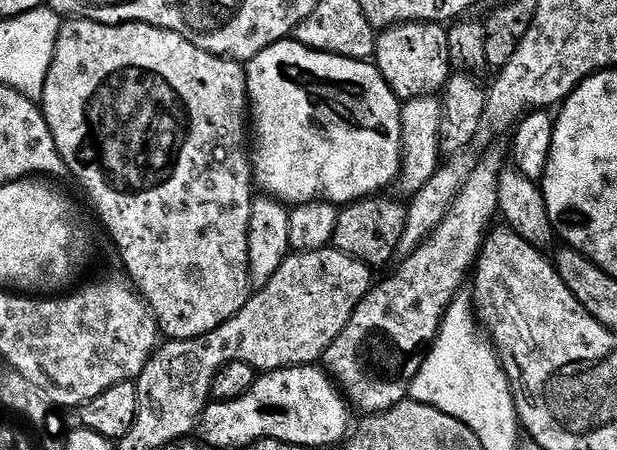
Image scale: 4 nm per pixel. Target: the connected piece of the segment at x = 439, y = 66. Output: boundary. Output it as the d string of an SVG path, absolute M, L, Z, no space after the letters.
M400 22L398 26L387 27L376 37L373 64L379 69L395 97L400 100L438 95L453 73L447 26L438 22Z

